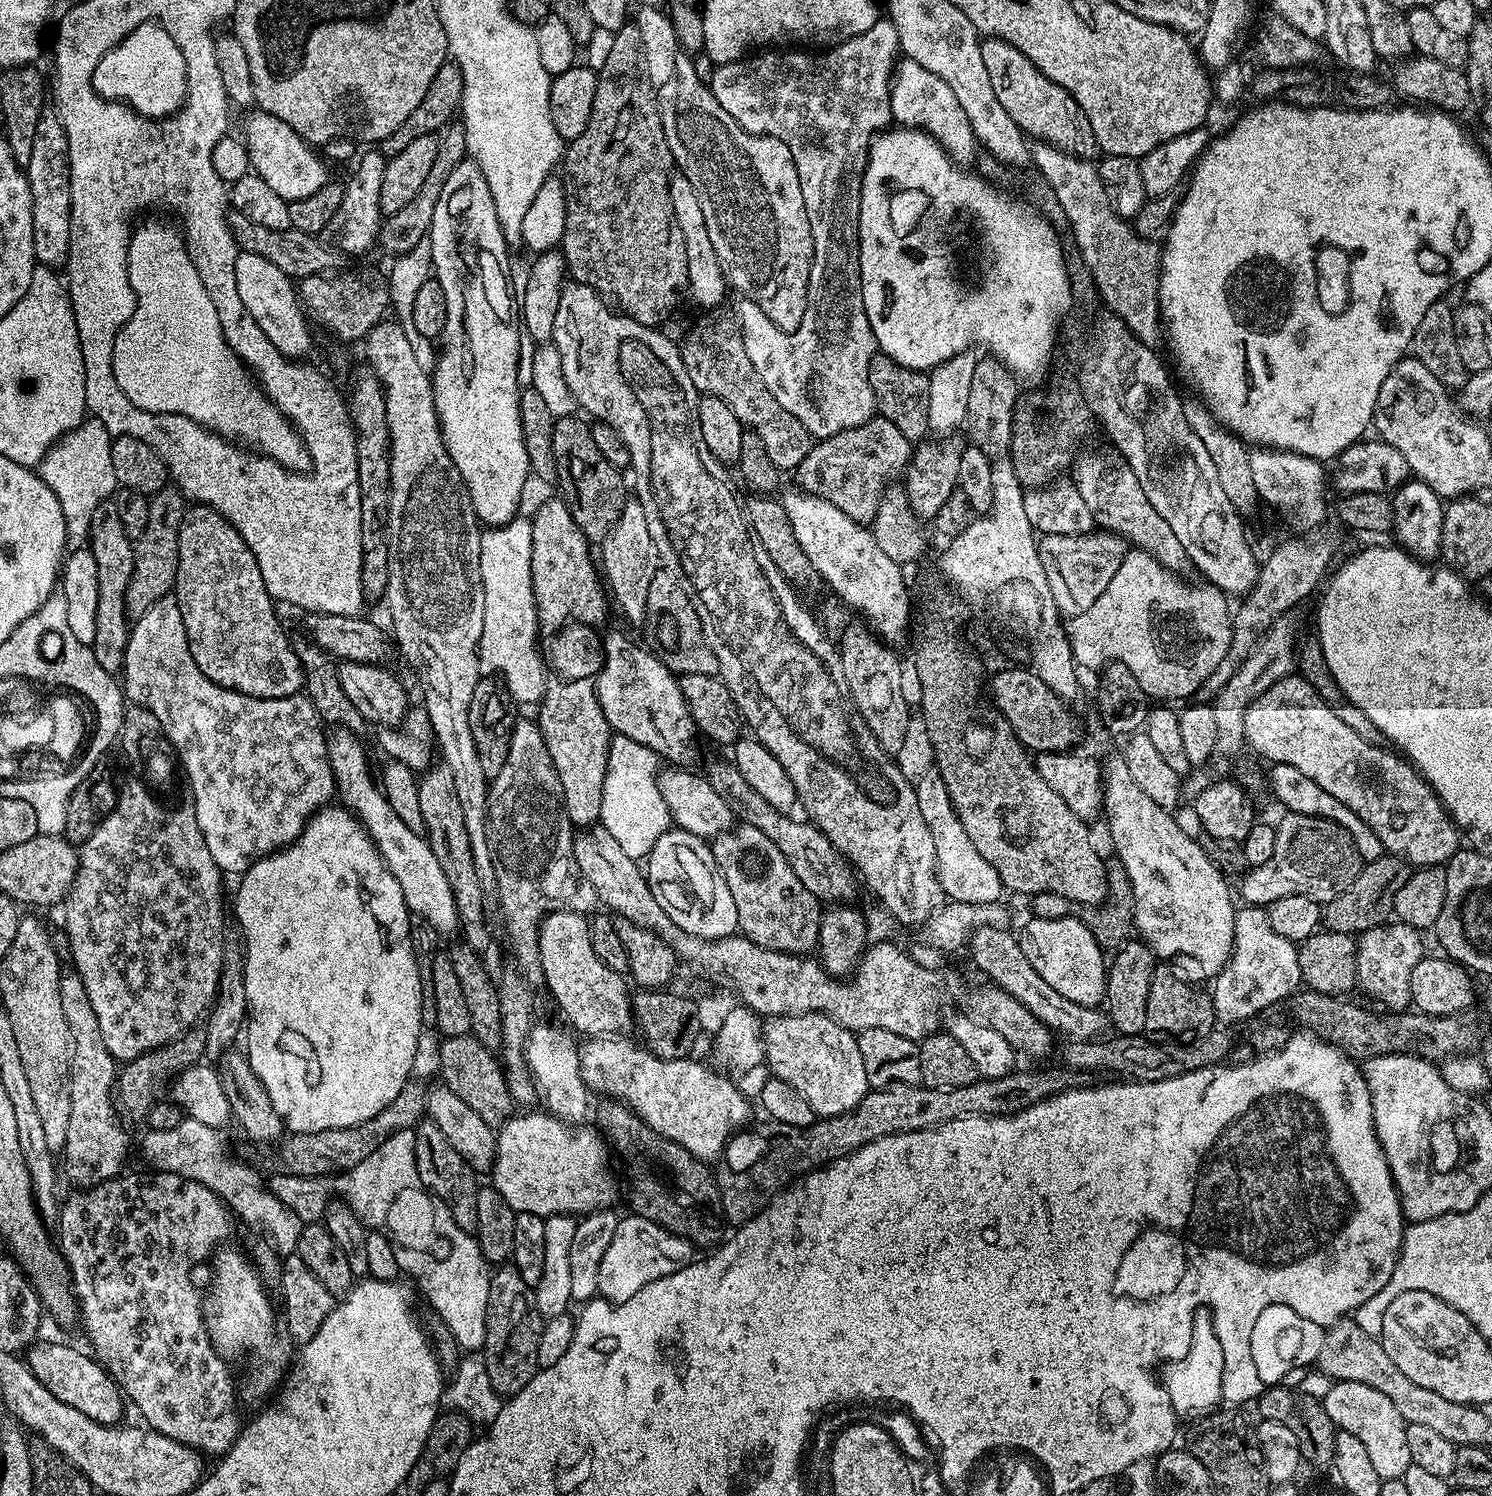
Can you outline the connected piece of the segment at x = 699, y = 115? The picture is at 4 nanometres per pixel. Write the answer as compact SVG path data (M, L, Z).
M680 50L677 54L676 73L670 78L670 82L659 88L658 99L662 126L666 134L666 142L672 151L675 167L678 169L679 175L686 177L690 186L694 186L694 190L698 194L698 202L702 205L702 214L706 217L706 230L710 233L710 242L714 246L714 254L718 254L718 262L724 271L725 281L731 287L733 284L740 291L739 295L743 299L755 302L758 310L762 310L762 314L766 314L766 318L770 318L770 322L774 322L774 326L778 326L778 330L783 332L794 331L802 322L802 314L806 314L808 275L812 265L812 235L810 234L810 222L806 218L806 206L802 202L802 182L798 182L798 170L794 166L790 146L786 146L786 142L782 142L773 136L759 136L753 132L747 132L742 126L738 126L738 122L734 122L734 118L730 118L730 114L726 114L726 110L722 110L722 106L718 106L718 102L712 96L711 87L701 81L695 74L693 57L683 50Z

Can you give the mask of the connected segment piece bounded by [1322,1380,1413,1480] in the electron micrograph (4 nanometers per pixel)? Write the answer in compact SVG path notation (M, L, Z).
M1338 1380L1322 1399L1326 1414L1330 1414L1337 1429L1354 1434L1354 1438L1366 1446L1381 1480L1399 1480L1406 1474L1408 1467L1413 1464L1410 1449L1406 1446L1406 1425L1402 1414L1398 1414L1394 1402L1390 1402L1386 1394L1378 1394L1374 1386L1362 1382Z

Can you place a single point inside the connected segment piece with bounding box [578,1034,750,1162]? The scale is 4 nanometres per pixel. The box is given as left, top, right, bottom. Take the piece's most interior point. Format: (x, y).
(688, 1103)

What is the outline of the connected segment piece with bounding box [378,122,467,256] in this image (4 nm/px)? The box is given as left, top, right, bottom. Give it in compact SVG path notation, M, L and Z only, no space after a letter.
M454 122L443 131L438 148L437 157L430 166L430 171L426 174L426 179L422 182L422 187L414 194L414 199L409 205L404 206L398 213L387 217L382 223L378 237L379 247L383 247L390 252L392 256L397 256L414 249L426 237L429 226L432 225L434 216L434 207L438 204L438 198L441 197L442 188L450 178L451 171L458 166L458 162L467 157L467 148L465 146L465 130L463 123Z

